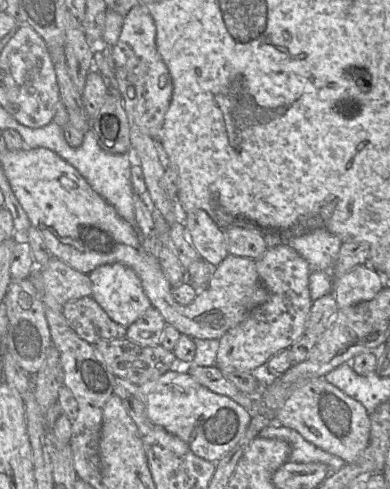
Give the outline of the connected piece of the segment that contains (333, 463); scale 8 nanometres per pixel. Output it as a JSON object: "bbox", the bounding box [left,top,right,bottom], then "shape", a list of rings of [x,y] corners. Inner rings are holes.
{"bbox":[260,422,344,473],"shape":[[[273,422],[270,426],[264,428],[260,432],[260,437],[286,441],[291,448],[288,459],[291,462],[324,463],[327,465],[329,473],[340,469],[344,465],[342,459],[316,447],[296,430],[286,428],[276,422]]]}

